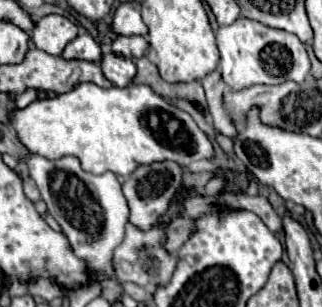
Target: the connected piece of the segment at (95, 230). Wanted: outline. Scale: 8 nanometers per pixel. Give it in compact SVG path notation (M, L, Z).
M33 155L33 159L29 159L29 173L39 187L49 213L55 217L55 221L61 225L61 231L69 239L71 251L87 263L87 269L93 275L113 277L113 251L121 243L125 225L129 221L129 205L117 175L111 171L103 175L89 175L81 169L79 159L71 155L53 161Z

